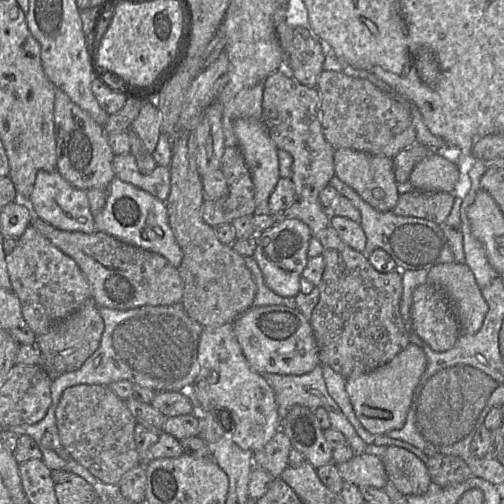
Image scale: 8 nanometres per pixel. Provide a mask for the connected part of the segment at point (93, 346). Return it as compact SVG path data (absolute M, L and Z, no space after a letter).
M93 296L67 318L55 324L47 333L37 336L41 349L41 366L51 376L79 369L100 345L104 322Z

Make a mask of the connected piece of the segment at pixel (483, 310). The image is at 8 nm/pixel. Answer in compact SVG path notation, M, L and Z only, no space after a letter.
M438 264L428 271L427 281L440 288L447 297L461 334L473 335L480 330L488 311L488 304L466 264Z

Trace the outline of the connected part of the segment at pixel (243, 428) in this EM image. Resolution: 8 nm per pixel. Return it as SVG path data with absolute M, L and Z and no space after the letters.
M233 323L203 328L199 338L197 361L199 372L192 385L187 388L187 392L191 393L194 411L198 404L204 411L226 417L228 422L224 422L224 426L240 448L254 453L261 450L280 430L281 420L274 391L262 375L250 367L235 336Z

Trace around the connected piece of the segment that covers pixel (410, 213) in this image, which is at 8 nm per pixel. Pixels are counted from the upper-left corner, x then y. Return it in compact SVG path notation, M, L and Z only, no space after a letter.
M413 190L399 195L397 204L391 212L396 216L418 217L443 224L453 203L452 193Z

